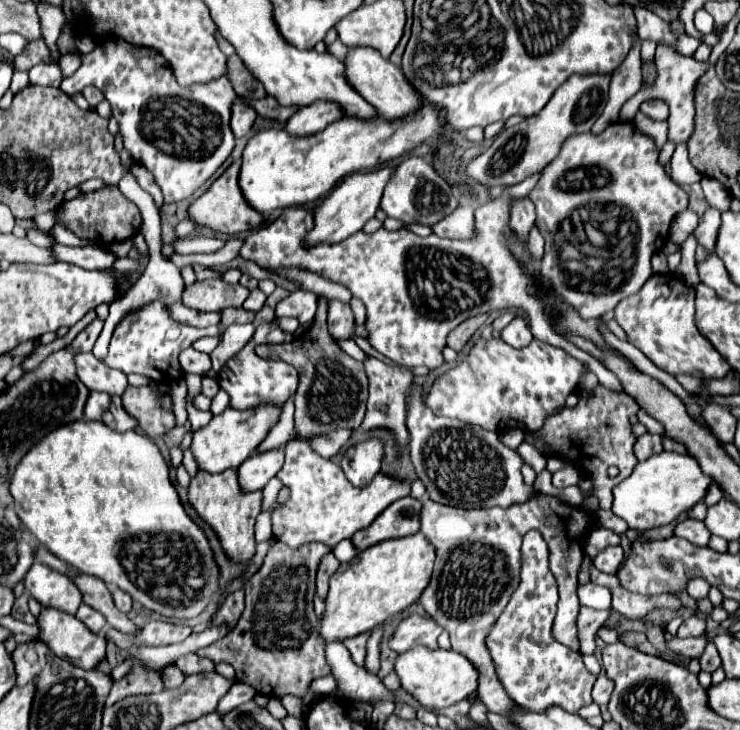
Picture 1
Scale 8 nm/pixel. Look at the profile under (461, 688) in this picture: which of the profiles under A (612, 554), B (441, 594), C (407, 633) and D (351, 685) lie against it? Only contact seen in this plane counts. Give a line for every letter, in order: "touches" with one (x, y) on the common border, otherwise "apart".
A: apart
B: touches (471, 662)
C: touches (419, 644)
D: touches (412, 694)

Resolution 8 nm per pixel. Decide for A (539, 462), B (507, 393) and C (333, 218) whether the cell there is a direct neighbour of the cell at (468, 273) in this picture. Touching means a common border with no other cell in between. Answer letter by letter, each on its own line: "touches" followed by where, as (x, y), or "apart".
A: apart
B: touches (563, 350)
C: touches (324, 241)

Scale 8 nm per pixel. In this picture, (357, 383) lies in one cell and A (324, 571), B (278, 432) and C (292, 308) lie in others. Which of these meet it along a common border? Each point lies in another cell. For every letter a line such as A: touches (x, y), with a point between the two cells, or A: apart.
A: apart
B: touches (293, 417)
C: touches (316, 307)

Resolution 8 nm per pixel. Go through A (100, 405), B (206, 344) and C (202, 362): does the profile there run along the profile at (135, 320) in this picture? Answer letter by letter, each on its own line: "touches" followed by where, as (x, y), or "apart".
A: apart
B: touches (205, 336)
C: touches (179, 359)

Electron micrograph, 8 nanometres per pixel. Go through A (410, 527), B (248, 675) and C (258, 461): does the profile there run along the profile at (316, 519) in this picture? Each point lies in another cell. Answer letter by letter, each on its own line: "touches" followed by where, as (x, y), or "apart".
A: touches (378, 514)
B: touches (301, 544)
C: touches (283, 461)

